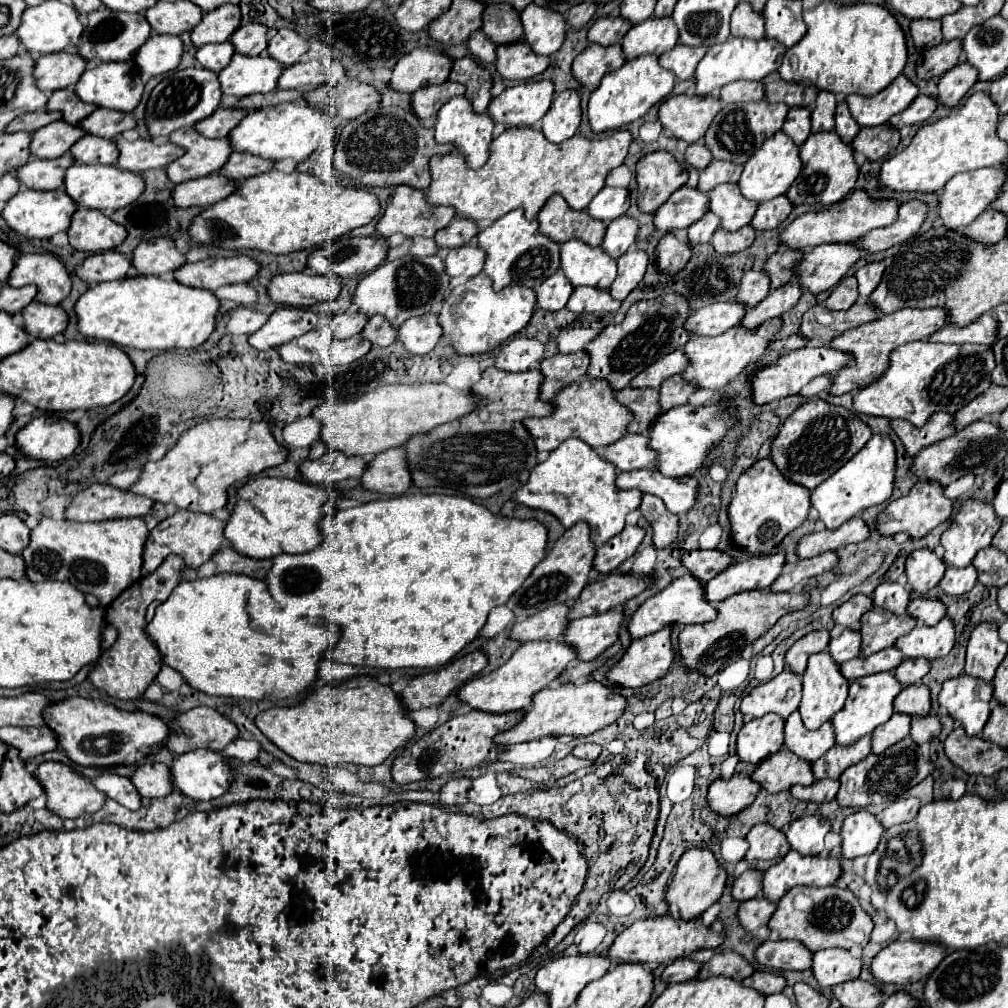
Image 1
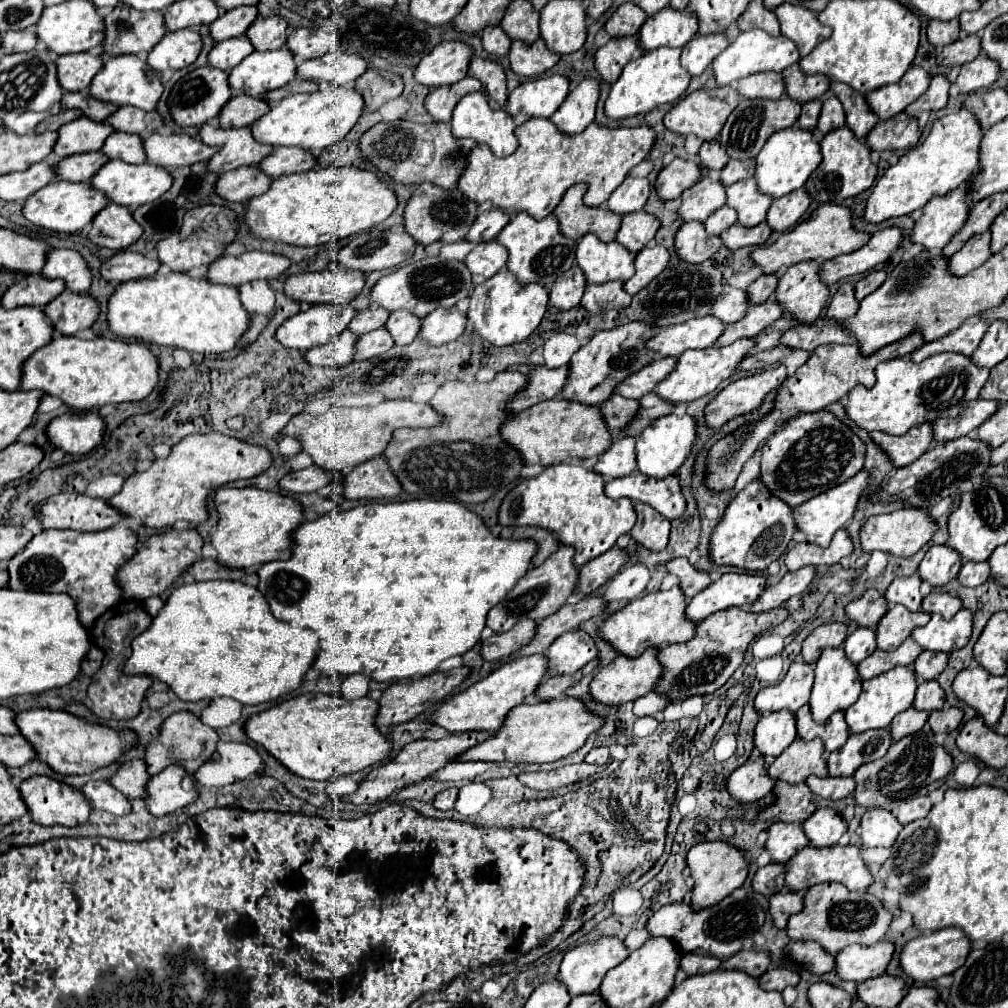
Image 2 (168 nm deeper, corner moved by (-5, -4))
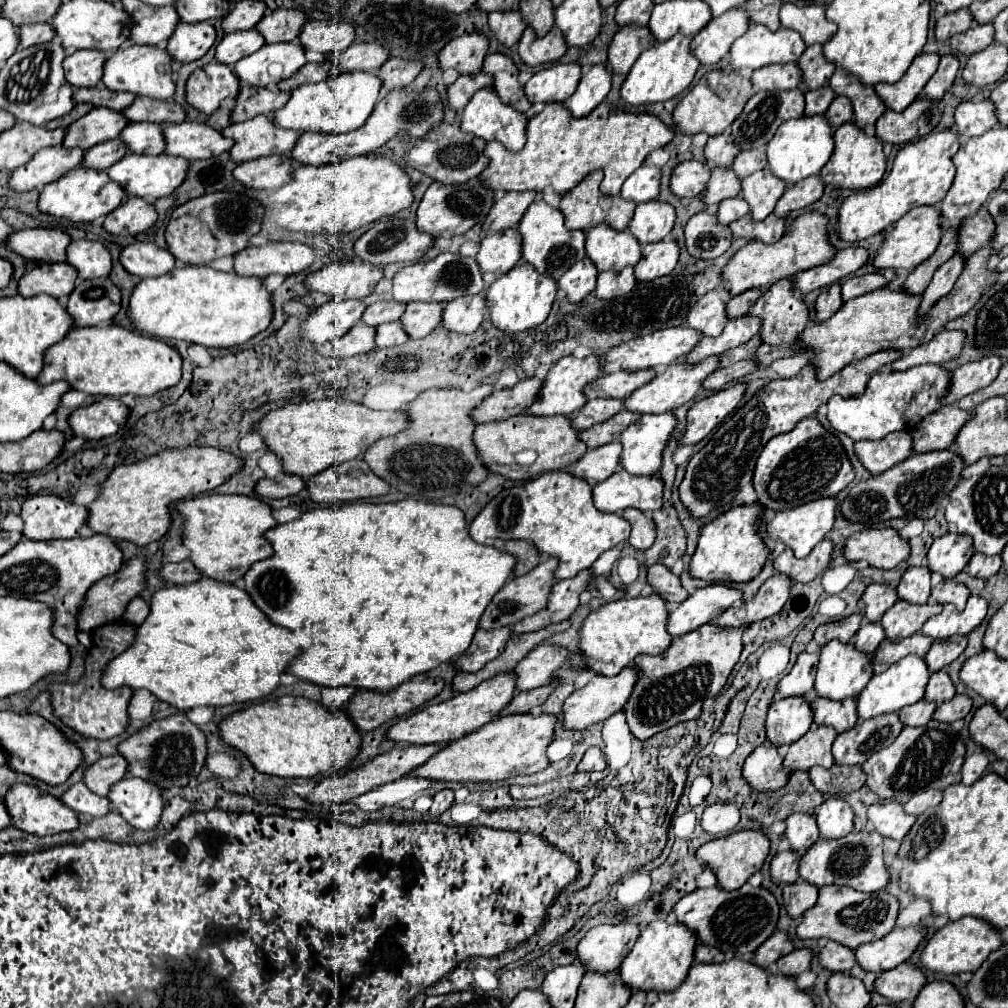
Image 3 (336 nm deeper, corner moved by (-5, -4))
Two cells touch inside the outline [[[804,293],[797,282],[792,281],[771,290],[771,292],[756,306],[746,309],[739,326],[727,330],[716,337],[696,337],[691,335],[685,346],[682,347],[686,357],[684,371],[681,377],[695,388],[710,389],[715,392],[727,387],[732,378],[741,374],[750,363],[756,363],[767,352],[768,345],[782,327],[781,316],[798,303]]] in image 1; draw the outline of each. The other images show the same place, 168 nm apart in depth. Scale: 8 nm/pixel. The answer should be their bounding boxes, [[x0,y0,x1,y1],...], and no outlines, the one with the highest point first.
[[739,281,804,330],[681,317,782,392]]

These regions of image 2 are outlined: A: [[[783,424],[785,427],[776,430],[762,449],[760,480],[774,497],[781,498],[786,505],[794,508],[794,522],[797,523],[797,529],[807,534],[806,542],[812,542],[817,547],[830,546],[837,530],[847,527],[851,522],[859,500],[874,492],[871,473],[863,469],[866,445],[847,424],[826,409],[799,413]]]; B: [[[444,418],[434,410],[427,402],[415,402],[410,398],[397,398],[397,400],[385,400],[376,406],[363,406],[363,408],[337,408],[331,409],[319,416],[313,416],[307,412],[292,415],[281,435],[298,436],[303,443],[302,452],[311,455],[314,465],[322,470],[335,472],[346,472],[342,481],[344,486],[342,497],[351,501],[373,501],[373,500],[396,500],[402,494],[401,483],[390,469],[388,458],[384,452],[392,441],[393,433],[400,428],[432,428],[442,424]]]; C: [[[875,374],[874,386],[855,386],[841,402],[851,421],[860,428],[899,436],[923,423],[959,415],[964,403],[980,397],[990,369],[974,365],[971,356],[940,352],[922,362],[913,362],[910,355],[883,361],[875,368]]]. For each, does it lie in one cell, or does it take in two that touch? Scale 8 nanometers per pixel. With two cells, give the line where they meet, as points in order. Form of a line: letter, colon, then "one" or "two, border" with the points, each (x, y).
A: two, border (862, 469), (829, 489), (825, 489), (821, 493), (810, 497), (794, 508)
B: two, border (383, 455), (376, 455), (366, 459), (346, 472)
C: one

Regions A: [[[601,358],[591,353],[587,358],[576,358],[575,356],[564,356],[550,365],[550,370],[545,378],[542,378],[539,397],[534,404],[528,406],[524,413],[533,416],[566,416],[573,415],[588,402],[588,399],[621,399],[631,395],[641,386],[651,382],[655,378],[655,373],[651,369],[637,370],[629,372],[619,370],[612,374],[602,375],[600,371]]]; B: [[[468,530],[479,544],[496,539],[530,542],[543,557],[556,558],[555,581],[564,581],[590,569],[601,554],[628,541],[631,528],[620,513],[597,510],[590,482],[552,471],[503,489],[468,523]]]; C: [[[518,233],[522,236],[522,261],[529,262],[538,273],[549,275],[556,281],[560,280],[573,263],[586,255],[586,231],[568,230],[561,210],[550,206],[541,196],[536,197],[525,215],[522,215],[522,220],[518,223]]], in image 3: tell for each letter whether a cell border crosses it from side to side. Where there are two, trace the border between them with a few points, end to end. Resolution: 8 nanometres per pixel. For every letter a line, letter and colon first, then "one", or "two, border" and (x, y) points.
A: two, border (601, 375), (582, 390), (582, 393), (588, 398)
B: one
C: one

